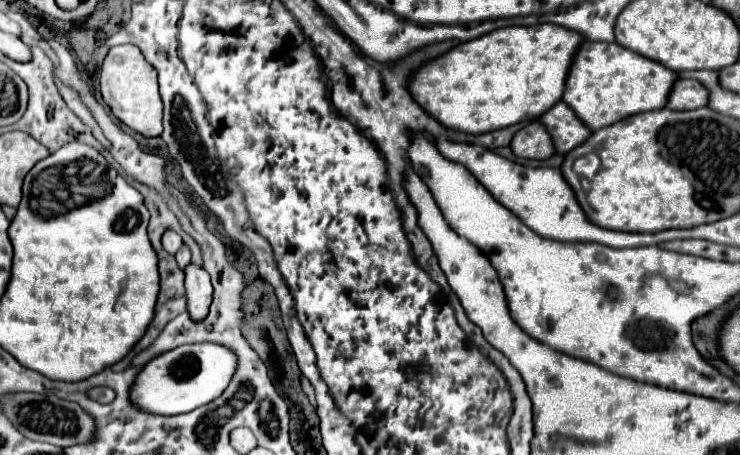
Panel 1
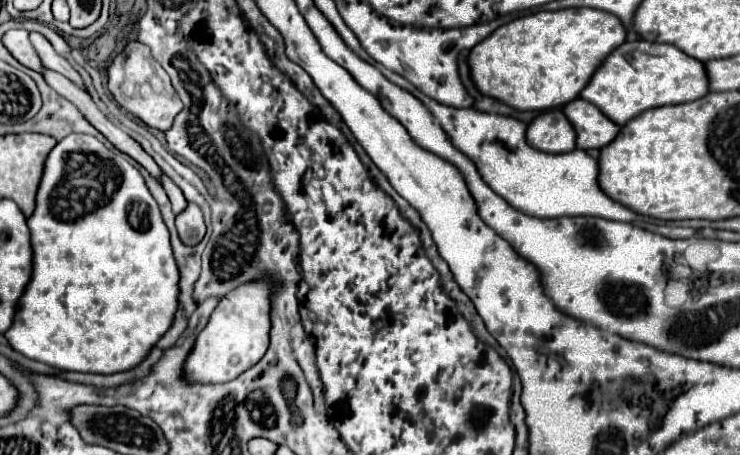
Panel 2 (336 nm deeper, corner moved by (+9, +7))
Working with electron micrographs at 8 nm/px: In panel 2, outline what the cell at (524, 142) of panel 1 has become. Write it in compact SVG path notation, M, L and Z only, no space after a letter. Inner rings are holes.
M560 109L538 115L530 123L526 137L532 147L546 153L564 153L576 149L574 125Z

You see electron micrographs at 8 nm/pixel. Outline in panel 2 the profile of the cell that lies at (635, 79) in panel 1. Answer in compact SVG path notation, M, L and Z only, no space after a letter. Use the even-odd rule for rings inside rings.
M634 41L620 45L606 57L580 97L594 103L614 123L626 125L630 119L648 109L688 103L704 97L710 93L710 81L706 77L704 63L682 53L678 47L668 43Z

